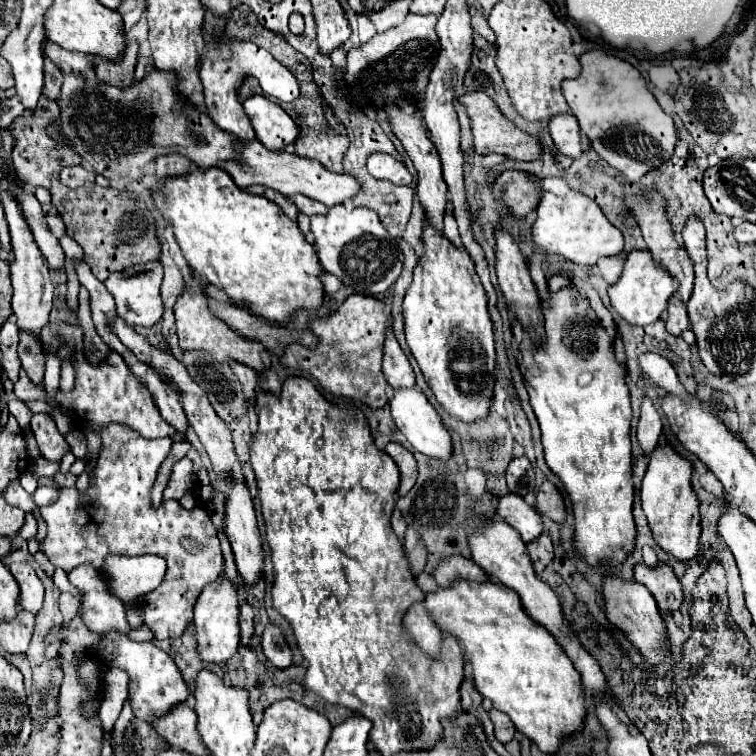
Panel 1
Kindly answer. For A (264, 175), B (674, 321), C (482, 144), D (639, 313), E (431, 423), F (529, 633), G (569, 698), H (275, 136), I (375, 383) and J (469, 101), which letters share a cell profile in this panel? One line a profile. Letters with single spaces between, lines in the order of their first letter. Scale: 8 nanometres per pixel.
A
B
C J
D
E
F G
H
I

